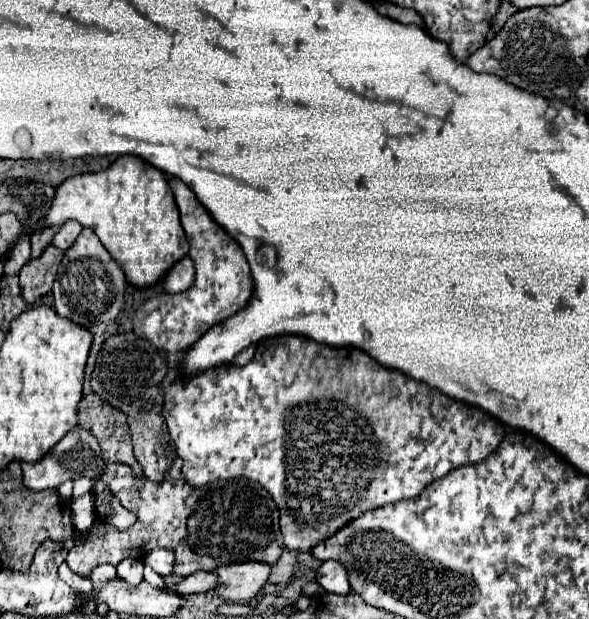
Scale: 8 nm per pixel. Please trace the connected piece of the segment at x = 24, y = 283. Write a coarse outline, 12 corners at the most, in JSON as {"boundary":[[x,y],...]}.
{"boundary":[[49,246],[21,272],[23,300],[39,302],[51,292],[63,252]]}

